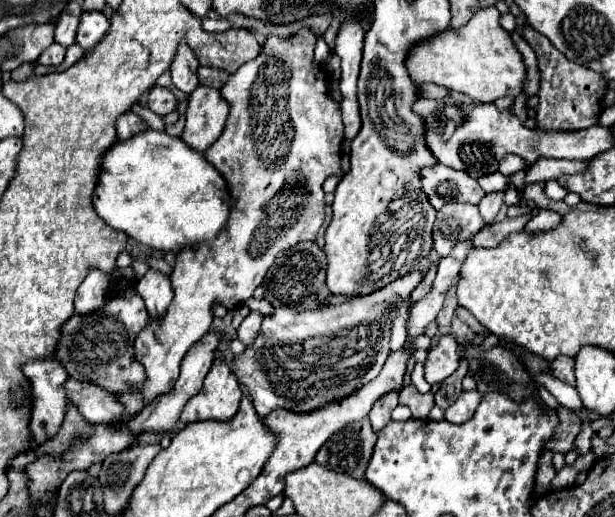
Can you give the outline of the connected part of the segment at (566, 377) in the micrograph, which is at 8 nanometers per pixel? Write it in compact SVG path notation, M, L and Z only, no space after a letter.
M556 357L556 361L550 361L554 377L560 381L574 385L574 359L572 357Z

